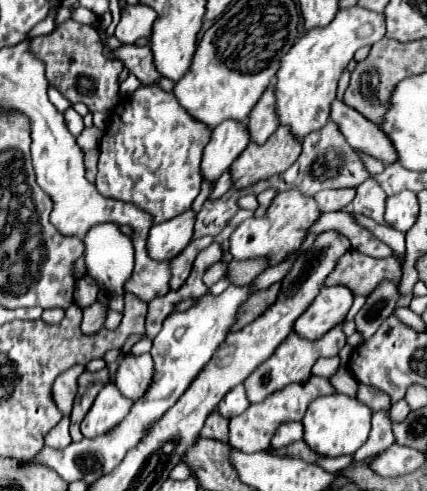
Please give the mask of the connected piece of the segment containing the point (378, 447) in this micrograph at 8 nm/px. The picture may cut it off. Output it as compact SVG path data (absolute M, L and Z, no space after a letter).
M387 409L375 411L373 413L373 421L371 421L369 439L365 441L365 445L361 449L357 449L355 459L363 461L367 457L373 457L373 455L389 449L393 443L395 443L395 437L393 437L393 429L391 429L389 411Z

